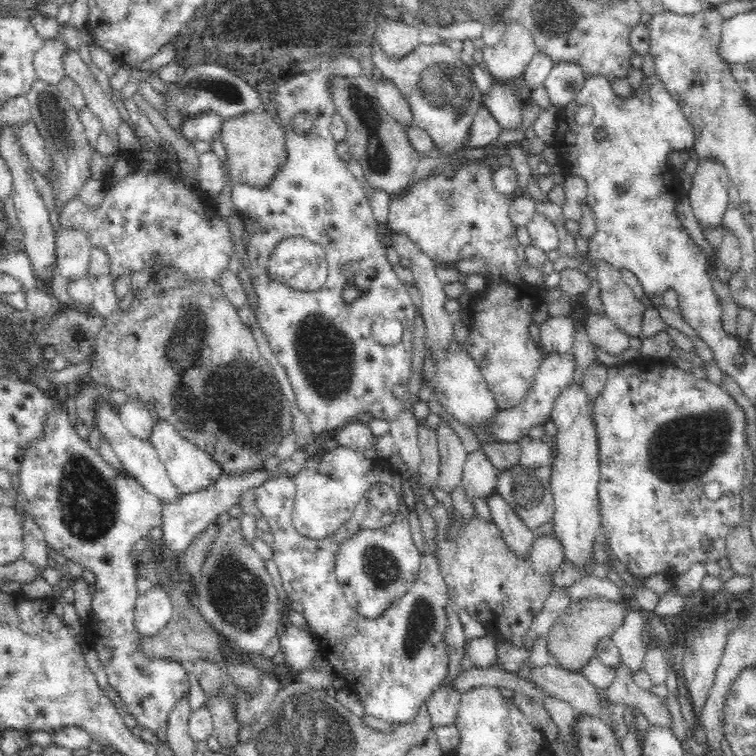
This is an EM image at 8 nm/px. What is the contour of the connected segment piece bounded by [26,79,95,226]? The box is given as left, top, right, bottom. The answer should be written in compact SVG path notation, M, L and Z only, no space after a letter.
M36 79L27 92L26 98L30 117L35 120L44 141L46 167L42 174L48 180L50 190L52 190L54 206L56 206L56 214L59 214L58 221L61 226L63 210L79 198L80 190L92 176L90 161L95 151L86 137L86 130L77 113L78 108L60 92L57 84L48 84Z

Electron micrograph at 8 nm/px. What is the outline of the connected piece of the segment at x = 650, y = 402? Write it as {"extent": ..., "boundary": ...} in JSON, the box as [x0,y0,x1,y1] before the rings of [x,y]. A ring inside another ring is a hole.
{"extent":[589,359,747,579],"boundary":[[[638,359],[634,364],[623,364],[607,368],[607,380],[602,393],[589,406],[593,433],[596,436],[596,458],[598,463],[599,506],[601,514],[602,533],[607,538],[611,552],[624,562],[626,568],[636,577],[648,577],[651,574],[663,573],[669,579],[686,572],[693,564],[718,561],[727,556],[725,547],[726,534],[730,528],[736,527],[740,521],[740,492],[745,477],[744,458],[747,447],[747,427],[744,409],[730,396],[722,384],[714,381],[696,378],[688,370],[677,368],[670,361],[655,361],[654,359]],[[708,482],[719,482],[721,496],[716,500],[708,499],[704,494],[704,486]],[[704,536],[713,541],[713,551],[708,554],[701,549],[700,541]]]}

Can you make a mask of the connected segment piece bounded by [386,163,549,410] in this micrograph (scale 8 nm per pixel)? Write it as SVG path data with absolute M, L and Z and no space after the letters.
M488 163L462 165L452 176L444 176L437 170L426 179L410 183L404 192L391 200L386 223L391 230L405 232L441 265L456 263L474 252L488 259L487 296L478 297L466 305L473 320L468 326L465 344L480 365L496 408L507 410L526 398L549 353L538 348L528 332L531 313L541 303L540 293L537 287L527 285L518 273L516 264L524 261L524 248L516 241L517 228L508 219L514 196L494 193L490 185L493 172Z

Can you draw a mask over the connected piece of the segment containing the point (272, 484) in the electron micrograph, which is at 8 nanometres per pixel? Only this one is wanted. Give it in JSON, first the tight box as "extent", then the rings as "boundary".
{"extent":[253,476,449,726],"boundary":[[[276,476],[265,483],[253,490],[253,500],[273,533],[274,562],[280,569],[284,588],[291,601],[302,604],[303,616],[317,636],[318,653],[327,658],[336,672],[336,677],[346,680],[347,687],[360,698],[363,713],[391,726],[398,722],[412,720],[416,714],[416,708],[426,700],[434,688],[438,688],[438,684],[443,682],[449,671],[448,651],[444,644],[447,586],[441,569],[438,569],[436,559],[430,554],[424,554],[421,558],[418,580],[412,588],[379,619],[366,620],[348,605],[340,590],[340,583],[336,580],[335,554],[338,552],[340,543],[334,536],[316,540],[303,537],[296,532],[290,518],[296,495],[292,477]]]}

